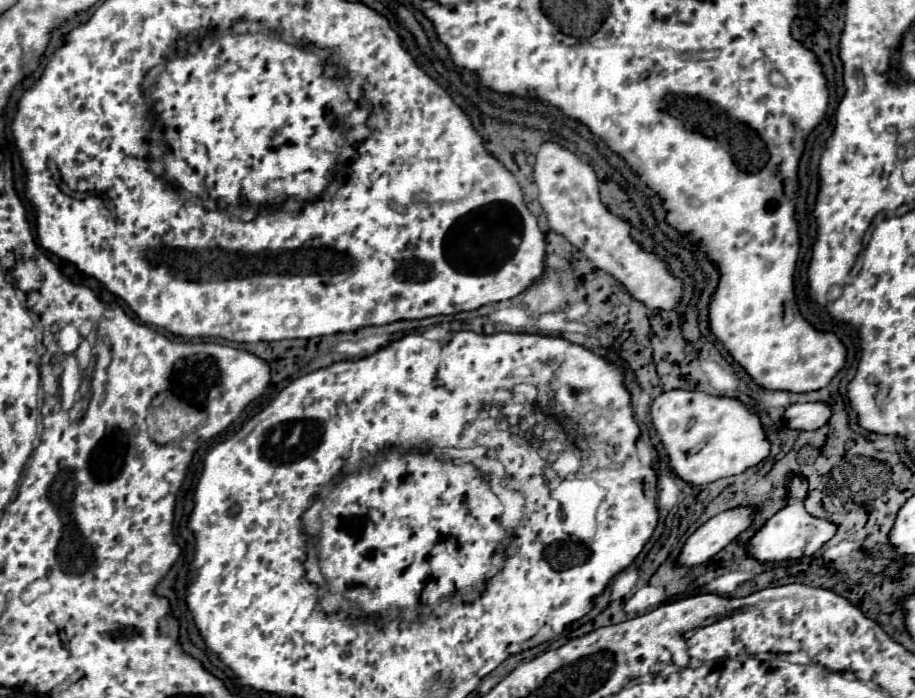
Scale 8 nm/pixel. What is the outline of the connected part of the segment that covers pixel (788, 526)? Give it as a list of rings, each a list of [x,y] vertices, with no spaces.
[[[798,473],[788,475],[788,495],[786,495],[786,505],[776,511],[746,543],[746,555],[760,561],[788,561],[788,559],[800,559],[804,555],[814,555],[828,539],[834,537],[836,525],[830,521],[822,521],[818,517],[812,517],[808,511],[804,511],[804,499],[806,499],[806,489],[808,489],[808,479]]]

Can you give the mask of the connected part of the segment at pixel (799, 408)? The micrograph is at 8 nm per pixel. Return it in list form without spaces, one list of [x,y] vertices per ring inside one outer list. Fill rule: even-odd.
[[[804,403],[804,405],[790,405],[784,411],[784,423],[790,429],[796,431],[812,431],[818,429],[822,425],[826,425],[826,421],[830,419],[832,411],[826,403]]]

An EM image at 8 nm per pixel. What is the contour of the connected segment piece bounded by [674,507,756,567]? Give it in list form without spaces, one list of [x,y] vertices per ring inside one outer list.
[[[736,507],[708,519],[686,539],[674,563],[678,567],[694,567],[706,563],[710,557],[722,551],[732,539],[736,539],[752,523],[754,515],[754,507]]]

